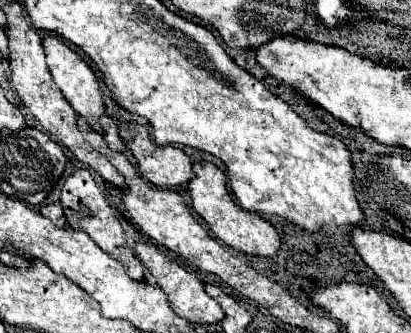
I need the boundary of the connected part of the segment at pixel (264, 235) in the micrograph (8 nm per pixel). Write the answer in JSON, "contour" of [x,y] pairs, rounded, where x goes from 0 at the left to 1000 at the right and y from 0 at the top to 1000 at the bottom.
{"contour":[[[511,483],[472,489],[472,514],[477,514],[477,532],[457,556],[457,574],[467,592],[467,622],[511,676],[516,700],[535,724],[545,724],[550,736],[560,736],[560,742],[569,742],[599,766],[667,772],[681,748],[681,712],[676,712],[672,688],[647,658],[637,658],[633,646],[603,640],[579,610],[569,610],[569,598],[555,580],[555,562],[550,562],[555,556],[550,520]]]}

